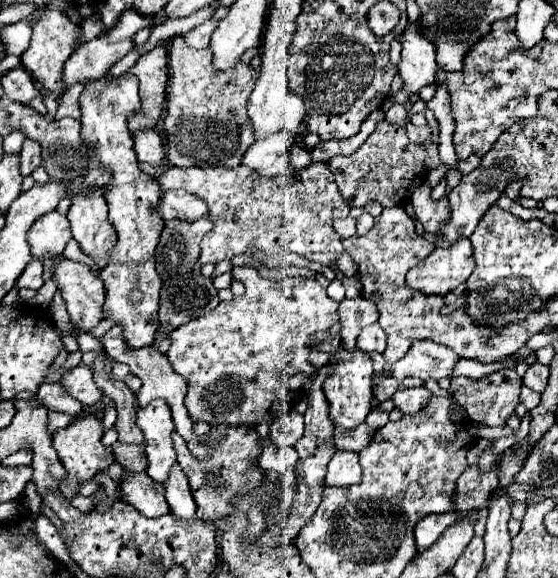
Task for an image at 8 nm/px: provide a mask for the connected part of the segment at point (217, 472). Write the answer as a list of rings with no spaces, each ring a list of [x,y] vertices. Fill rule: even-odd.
[[[222,424],[222,426],[212,426],[212,434],[202,436],[202,438],[212,438],[214,454],[208,460],[192,458],[184,438],[178,432],[174,432],[174,436],[172,436],[174,450],[178,454],[178,466],[186,474],[192,496],[198,504],[196,518],[208,522],[208,520],[226,518],[230,514],[230,498],[258,486],[262,480],[262,472],[258,470],[258,464],[256,464],[256,458],[260,456],[260,448],[256,442],[258,434],[254,428],[250,428],[250,426],[232,428],[232,426]]]

